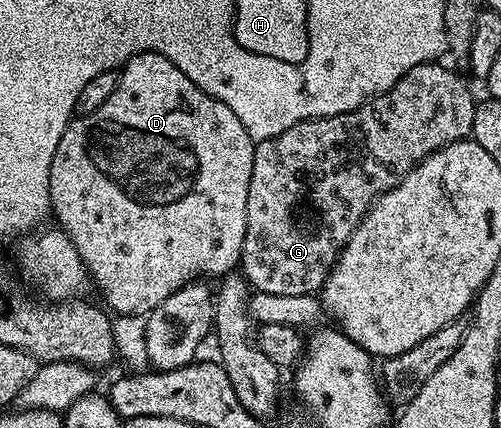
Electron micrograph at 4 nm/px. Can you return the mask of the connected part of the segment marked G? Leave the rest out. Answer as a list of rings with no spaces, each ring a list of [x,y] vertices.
[[[444,63],[420,64],[415,70],[407,70],[399,82],[388,92],[382,92],[379,96],[372,96],[366,104],[361,104],[355,110],[324,116],[318,120],[304,120],[291,130],[283,130],[275,138],[256,141],[253,149],[253,165],[251,166],[251,186],[247,190],[247,230],[241,247],[240,271],[243,273],[250,289],[266,292],[267,294],[307,294],[312,296],[320,293],[321,287],[329,277],[329,271],[337,263],[338,254],[345,248],[345,243],[351,238],[351,234],[359,226],[361,219],[369,213],[373,204],[387,190],[391,190],[401,182],[415,165],[423,162],[440,148],[445,148],[451,142],[459,142],[466,139],[472,133],[473,119],[475,118],[475,99],[473,92],[465,85],[461,76],[456,76],[449,68],[444,68]]]

